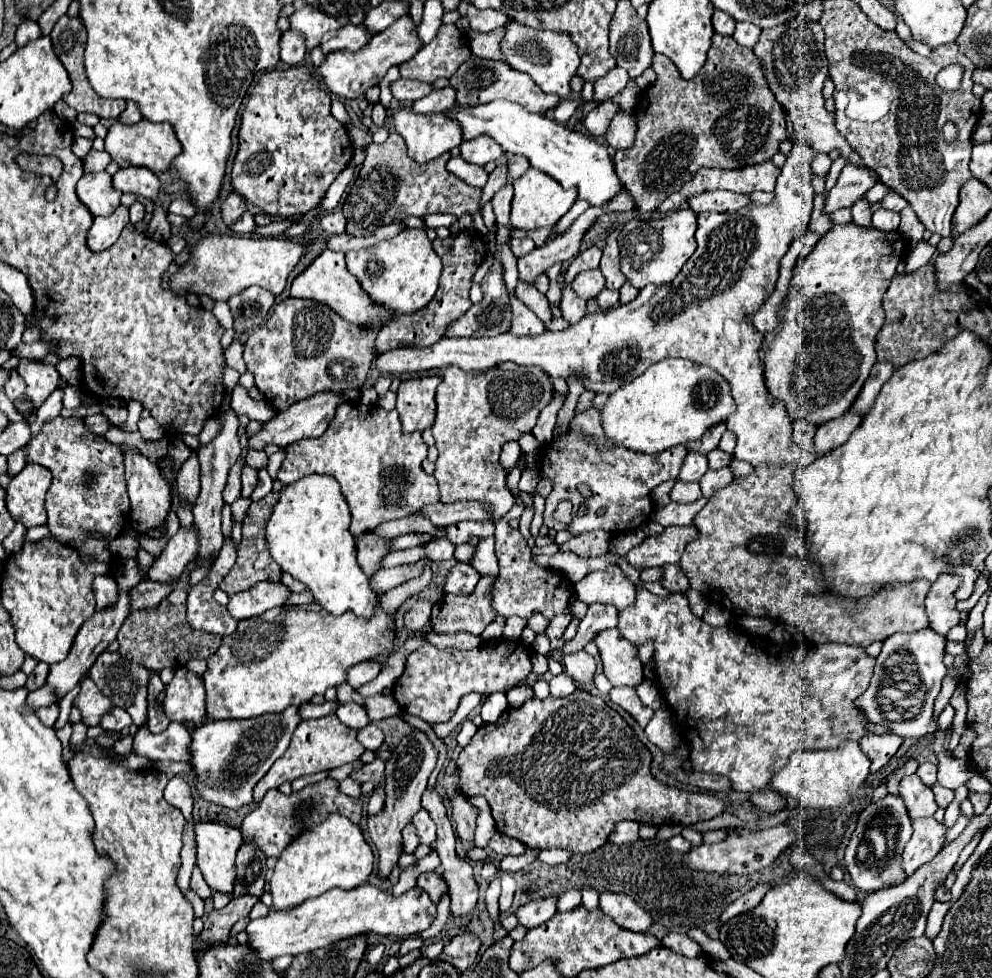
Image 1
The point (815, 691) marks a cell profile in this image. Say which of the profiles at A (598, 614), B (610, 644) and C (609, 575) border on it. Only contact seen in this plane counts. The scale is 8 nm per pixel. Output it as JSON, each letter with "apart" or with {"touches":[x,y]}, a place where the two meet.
{"A":{"touches":[617,619]},"B":{"touches":[626,638]},"C":{"touches":[635,600]}}

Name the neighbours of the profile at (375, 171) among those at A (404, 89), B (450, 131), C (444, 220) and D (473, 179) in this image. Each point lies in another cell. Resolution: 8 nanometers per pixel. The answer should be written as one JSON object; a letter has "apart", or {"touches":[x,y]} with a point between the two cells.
{"A":"apart","B":{"touches":[410,155]},"C":{"touches":[441,213]},"D":{"touches":[458,176]}}

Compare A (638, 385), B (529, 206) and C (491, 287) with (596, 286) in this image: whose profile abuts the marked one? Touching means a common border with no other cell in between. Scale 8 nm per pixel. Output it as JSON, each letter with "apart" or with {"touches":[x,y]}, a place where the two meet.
{"A":"apart","B":"apart","C":"apart"}

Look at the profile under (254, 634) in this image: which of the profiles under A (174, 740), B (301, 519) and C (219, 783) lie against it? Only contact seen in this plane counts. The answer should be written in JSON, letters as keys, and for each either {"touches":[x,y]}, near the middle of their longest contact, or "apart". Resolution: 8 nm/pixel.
{"A":"apart","B":{"touches":[351,613]},"C":{"touches":[253,717]}}

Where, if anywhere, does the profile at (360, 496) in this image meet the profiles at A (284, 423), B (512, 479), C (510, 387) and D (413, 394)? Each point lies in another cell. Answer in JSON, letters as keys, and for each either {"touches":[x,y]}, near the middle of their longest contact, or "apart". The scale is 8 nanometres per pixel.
{"A":{"touches":[322,433]},"B":"apart","C":{"touches":[438,487]},"D":{"touches":[401,424]}}

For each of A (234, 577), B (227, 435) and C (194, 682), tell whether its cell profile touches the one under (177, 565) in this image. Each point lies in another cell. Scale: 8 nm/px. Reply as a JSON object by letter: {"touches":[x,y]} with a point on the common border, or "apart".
{"A":"apart","B":{"touches":[198,540]},"C":"apart"}

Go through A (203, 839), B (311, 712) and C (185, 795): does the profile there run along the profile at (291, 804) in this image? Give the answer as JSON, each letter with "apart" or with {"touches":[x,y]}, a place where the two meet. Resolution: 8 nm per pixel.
{"A":{"touches":[241,833]},"B":"apart","C":"apart"}

